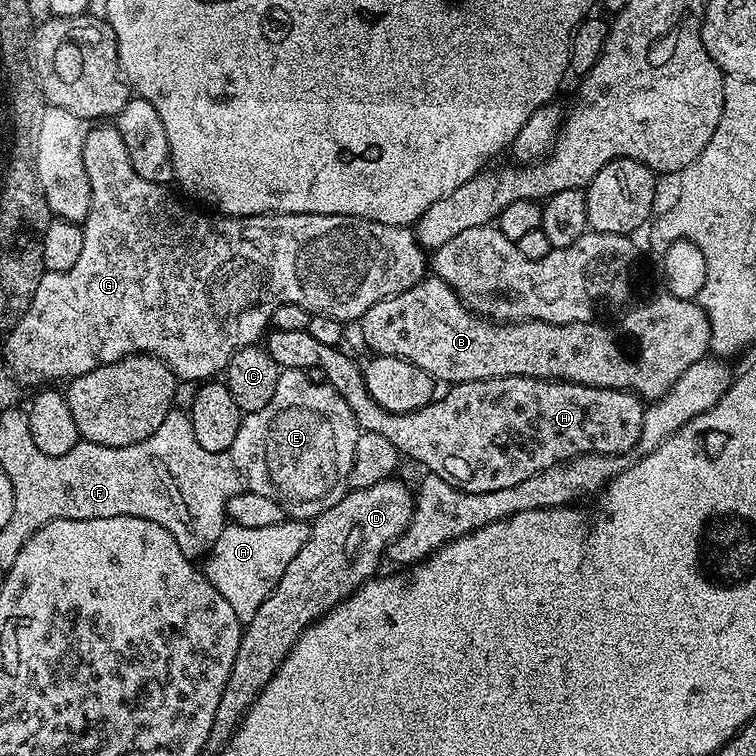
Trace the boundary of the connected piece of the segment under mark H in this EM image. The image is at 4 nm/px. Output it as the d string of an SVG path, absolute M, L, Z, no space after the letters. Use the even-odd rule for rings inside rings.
M307 330L269 331L266 347L282 370L322 367L327 383L350 406L361 430L382 434L382 438L394 442L401 457L417 460L431 475L464 492L506 490L506 486L518 486L518 482L586 452L603 456L631 453L644 425L646 404L633 392L538 380L535 376L467 380L451 385L445 396L437 395L418 410L387 412L370 398L361 365L356 365L347 351L322 346Z

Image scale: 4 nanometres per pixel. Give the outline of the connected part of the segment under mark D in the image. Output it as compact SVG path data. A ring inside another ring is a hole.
M400 478L383 480L374 486L354 488L347 492L330 510L318 514L312 521L306 538L306 546L294 554L290 566L286 566L286 574L278 578L278 586L266 598L266 602L258 607L257 613L243 625L240 634L240 649L234 654L234 666L230 670L230 678L226 678L226 690L222 690L222 699L218 702L218 711L214 714L214 726L210 726L207 751L212 754L219 753L220 749L228 743L248 707L258 698L260 691L270 682L270 678L282 666L287 658L288 651L294 646L296 639L308 629L309 624L325 616L335 605L340 604L345 597L354 590L361 588L367 580L377 575L380 559L385 559L389 546L396 541L398 534L406 530L412 512L416 509L414 492L411 487L400 481Z

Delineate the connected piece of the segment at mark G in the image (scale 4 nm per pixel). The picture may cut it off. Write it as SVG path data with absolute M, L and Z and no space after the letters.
M100 122L88 128L86 138L82 140L80 165L86 170L86 178L90 184L90 208L88 217L82 221L84 229L82 254L78 257L78 262L70 266L70 270L44 272L30 306L12 324L13 332L9 334L8 341L4 344L3 363L9 373L24 386L34 380L64 382L103 364L118 362L124 356L135 356L138 352L147 352L148 355L157 356L162 362L166 362L166 366L170 366L172 373L181 381L208 382L215 377L212 376L215 372L223 373L227 369L230 358L238 350L261 343L262 337L269 331L272 315L274 310L278 310L278 306L297 304L313 316L329 316L341 322L359 321L360 317L366 314L366 310L370 310L370 306L382 302L387 296L393 296L402 290L410 290L410 286L414 286L426 276L426 249L416 240L415 231L402 224L383 224L361 216L309 212L277 212L266 216L225 216L209 214L207 211L195 212L194 209L187 208L178 197L171 196L165 185L150 182L138 174L135 164L130 162L126 140L122 138L120 129L112 122Z

